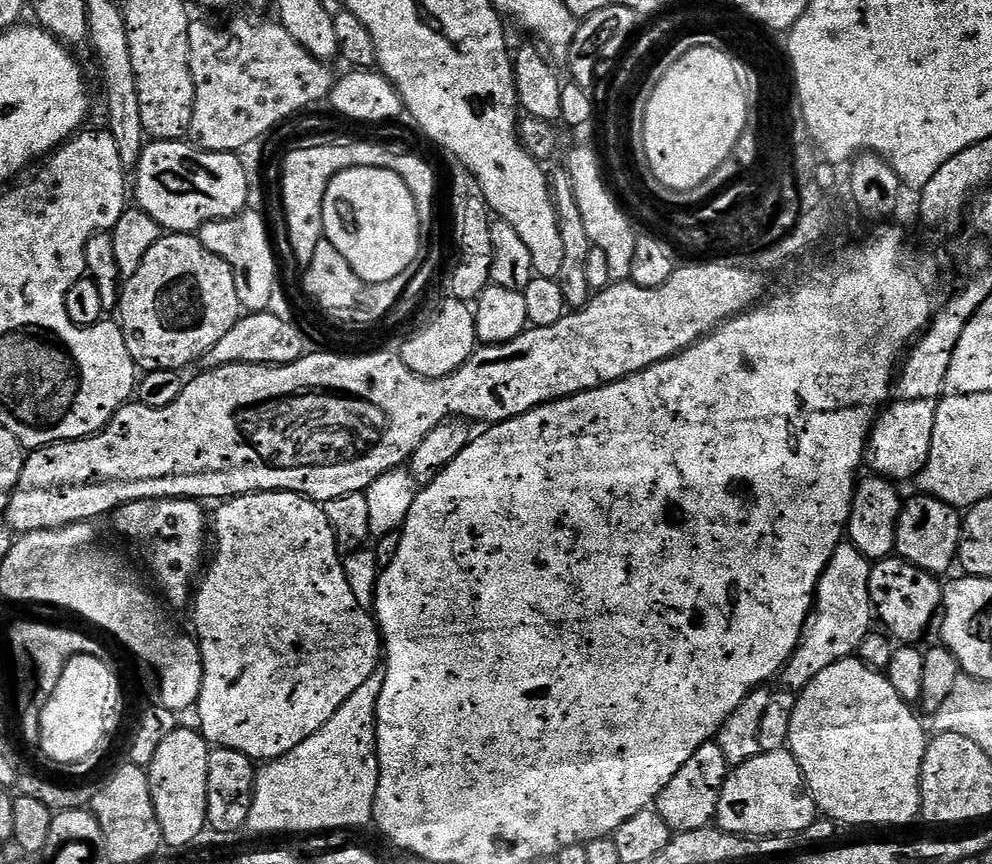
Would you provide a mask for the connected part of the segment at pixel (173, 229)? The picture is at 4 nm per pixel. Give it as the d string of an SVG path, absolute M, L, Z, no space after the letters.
M184 140L147 143L134 177L137 205L172 234L192 234L207 221L239 216L247 209L252 185L237 153L206 151Z

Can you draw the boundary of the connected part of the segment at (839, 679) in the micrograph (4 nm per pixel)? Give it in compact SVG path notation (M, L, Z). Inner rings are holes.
M849 658L834 662L834 666L826 666L818 678L814 678L796 697L796 710L794 717L794 755L798 766L804 775L807 791L811 792L817 809L824 812L832 820L840 824L908 824L922 809L922 797L920 795L920 775L922 774L922 762L928 749L929 737L924 736L924 728L916 717L916 712L909 701L904 700L898 694L891 681L883 671L875 672L868 664L863 664L860 658Z

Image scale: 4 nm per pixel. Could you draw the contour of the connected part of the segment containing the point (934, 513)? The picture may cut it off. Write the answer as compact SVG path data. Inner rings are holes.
M916 494L909 504L907 501L900 509L900 521L896 527L895 555L924 572L948 572L952 564L954 568L957 563L961 535L962 516L957 509L933 496Z

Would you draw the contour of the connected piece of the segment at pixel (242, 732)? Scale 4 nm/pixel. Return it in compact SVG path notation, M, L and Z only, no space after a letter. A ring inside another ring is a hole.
M250 492L247 496L234 496L219 505L220 508L210 520L210 532L216 536L216 549L211 549L210 564L212 569L199 577L198 587L191 601L192 624L196 627L194 639L200 645L200 661L202 662L202 686L200 697L196 699L194 715L200 719L198 731L209 745L218 748L238 750L249 756L254 762L276 760L282 754L290 754L298 742L306 742L310 734L314 734L346 702L350 697L365 687L364 680L372 676L376 668L376 651L381 651L382 636L378 624L370 615L365 605L354 598L354 590L350 590L350 582L346 582L342 549L336 544L336 535L326 518L323 507L317 501L300 496L297 492Z

